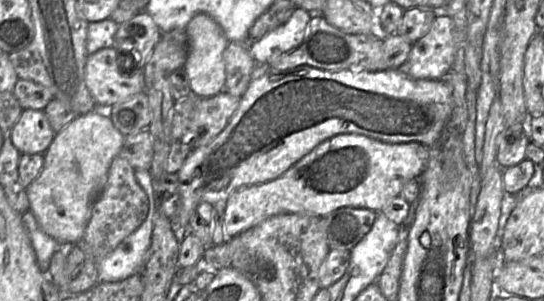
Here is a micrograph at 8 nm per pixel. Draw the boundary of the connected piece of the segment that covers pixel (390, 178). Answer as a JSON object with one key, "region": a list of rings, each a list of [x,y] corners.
{"region":[[[359,134],[333,136],[315,147],[278,178],[233,192],[225,202],[224,232],[228,238],[233,238],[271,216],[285,213],[325,217],[342,207],[367,208],[381,213],[392,198],[400,195],[408,181],[422,175],[430,157],[431,149],[418,142],[389,144]]]}

